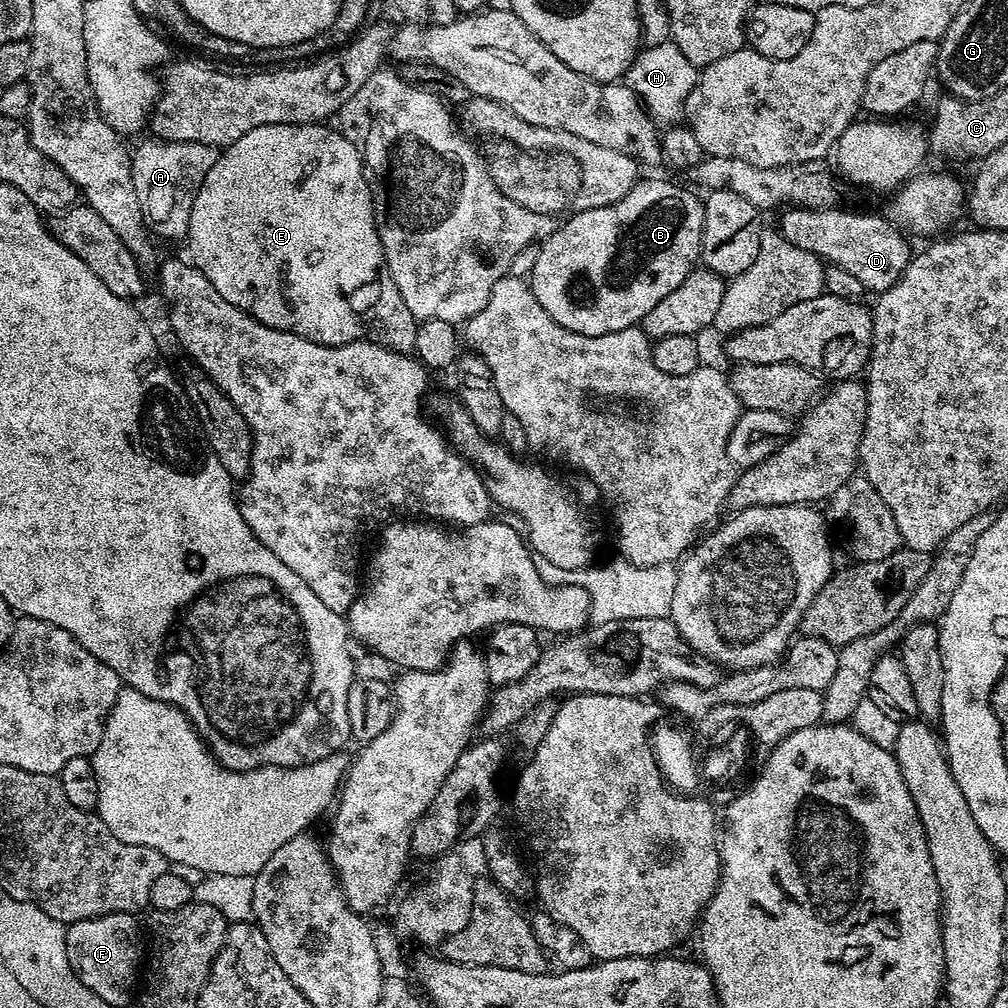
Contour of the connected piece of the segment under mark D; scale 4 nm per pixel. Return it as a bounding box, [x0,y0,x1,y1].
[778,206,910,294]

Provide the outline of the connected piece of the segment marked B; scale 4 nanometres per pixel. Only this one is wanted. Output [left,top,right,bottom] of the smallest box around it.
[530,178,704,336]

